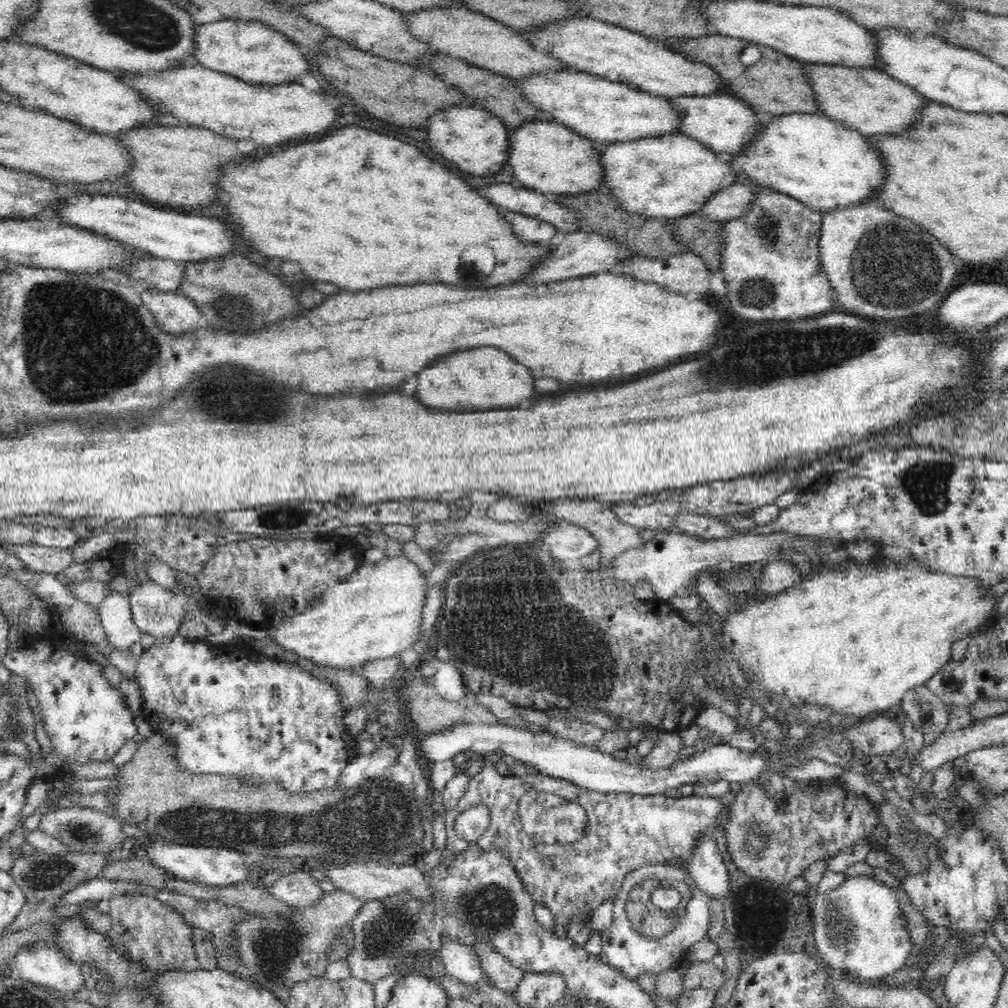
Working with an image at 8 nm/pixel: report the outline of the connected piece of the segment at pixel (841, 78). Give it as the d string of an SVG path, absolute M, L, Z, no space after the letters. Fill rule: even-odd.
M808 64L809 76L813 79L813 88L817 91L817 100L824 108L824 115L832 120L838 120L849 125L850 128L858 129L858 132L866 135L902 135L906 131L912 131L924 117L924 110L930 100L920 93L912 85L898 80L896 76L890 76L876 68L854 68L842 65L819 65Z

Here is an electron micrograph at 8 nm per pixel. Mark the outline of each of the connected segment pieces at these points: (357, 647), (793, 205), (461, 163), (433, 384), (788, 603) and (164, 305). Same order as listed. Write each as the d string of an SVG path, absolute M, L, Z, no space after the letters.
M405 555L392 558L385 556L378 562L368 565L362 564L362 566L358 566L358 568L349 576L347 581L343 581L341 584L336 584L332 588L328 588L318 601L305 609L302 614L274 621L274 624L272 624L271 629L269 630L268 637L286 651L292 651L298 657L309 658L316 664L327 664L328 666L335 666L336 668L352 668L356 671L361 671L362 666L367 662L378 662L384 658L396 656L396 654L400 654L400 652L404 652L404 650L411 649L420 638L424 638L422 626L420 626L420 624L422 624L422 612L424 612L422 608L424 608L424 602L426 602L426 588L419 582L422 576L423 575L420 574L420 569L416 567L416 564L411 562Z
M759 190L757 199L749 211L738 220L724 224L724 260L722 268L725 285L729 294L723 302L732 308L735 314L744 319L757 321L784 320L784 318L809 318L812 314L832 312L838 301L838 293L830 285L829 276L822 265L820 240L822 240L822 220L824 213L810 208L800 200L778 191Z
M478 106L448 107L444 112L437 112L425 130L432 150L444 162L456 164L462 172L485 177L509 166L513 150L512 129L493 112Z
M494 346L464 349L443 356L418 374L416 396L432 407L454 412L512 408L534 394L534 376L524 364L514 362L506 351Z
M912 557L908 564L894 564L894 562L886 562L882 566L882 570L878 566L860 566L852 562L846 562L834 570L824 570L822 574L818 574L814 580L802 579L798 584L787 588L777 595L771 595L764 599L756 599L749 601L746 598L747 605L745 609L738 609L727 617L721 619L715 618L716 621L722 621L722 641L728 654L734 654L739 661L739 666L744 674L753 674L757 676L757 680L761 682L759 692L769 693L769 698L779 698L771 700L772 704L776 704L782 710L781 700L790 705L825 705L831 707L832 714L840 714L841 716L859 716L862 717L870 712L889 710L895 705L901 704L903 696L907 690L915 686L922 686L929 682L938 670L948 664L952 656L952 647L956 640L973 636L976 630L979 630L992 616L996 604L992 596L988 594L990 584L981 584L980 576L962 576L957 573L942 572L940 568L932 569L926 564L921 564L921 560Z
M156 289L143 290L141 300L150 309L158 327L168 335L177 337L198 329L200 310L186 295Z

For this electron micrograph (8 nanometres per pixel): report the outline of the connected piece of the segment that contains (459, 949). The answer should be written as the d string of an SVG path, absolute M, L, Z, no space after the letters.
M448 938L440 946L438 954L445 972L466 984L474 984L484 975L481 960L472 945Z

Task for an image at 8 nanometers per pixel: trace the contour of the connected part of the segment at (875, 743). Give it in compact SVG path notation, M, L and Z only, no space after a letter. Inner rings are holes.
M878 716L870 722L860 721L844 732L845 738L856 744L868 755L888 755L904 748L904 738L900 726L888 717Z

